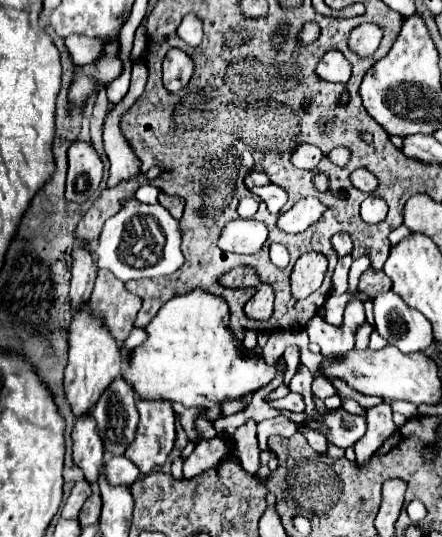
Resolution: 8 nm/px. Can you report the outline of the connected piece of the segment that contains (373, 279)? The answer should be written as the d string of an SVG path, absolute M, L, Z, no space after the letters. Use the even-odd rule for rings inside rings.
M366 269L362 275L360 275L360 283L358 283L358 289L362 293L368 295L368 299L376 299L376 295L380 293L386 293L388 289L392 287L392 281L388 275L384 275L382 271L372 271L372 269Z

